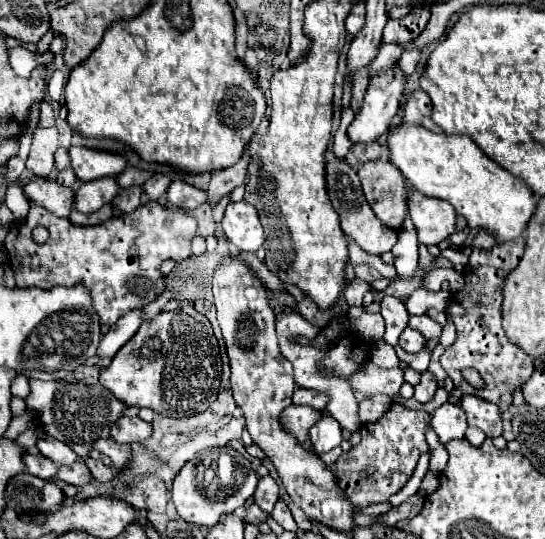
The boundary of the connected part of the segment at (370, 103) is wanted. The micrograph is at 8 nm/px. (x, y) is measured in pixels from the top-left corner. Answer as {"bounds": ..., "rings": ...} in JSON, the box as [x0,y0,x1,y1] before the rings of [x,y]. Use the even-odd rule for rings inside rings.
{"bounds":[347,66,405,144],"rings":[[[393,66],[389,70],[383,70],[381,74],[371,78],[371,84],[365,92],[365,102],[361,106],[361,110],[355,114],[355,120],[351,122],[351,126],[347,128],[347,136],[351,140],[351,144],[371,144],[377,142],[379,138],[383,138],[387,134],[387,130],[393,124],[393,118],[399,112],[399,100],[403,96],[405,90],[405,76],[399,70],[399,66]]]}

